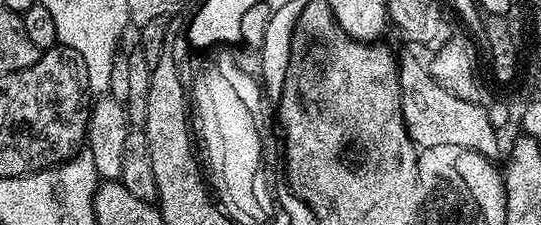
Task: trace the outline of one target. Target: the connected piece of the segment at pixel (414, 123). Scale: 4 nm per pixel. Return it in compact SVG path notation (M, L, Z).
M447 90L443 96L423 96L423 108L415 108L415 112L407 108L407 120L415 139L423 144L461 146L488 158L495 158L499 152L499 136L491 112L484 105L467 102Z

